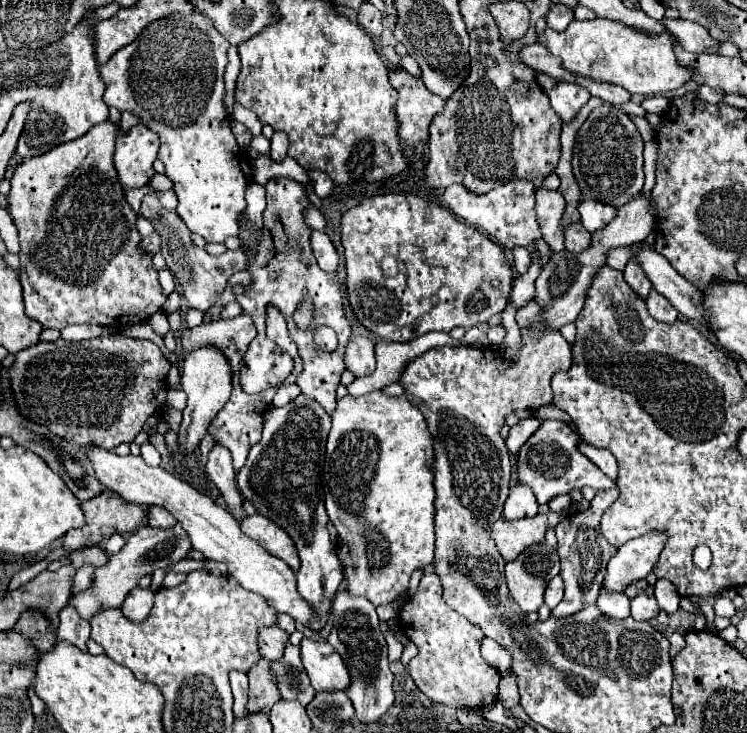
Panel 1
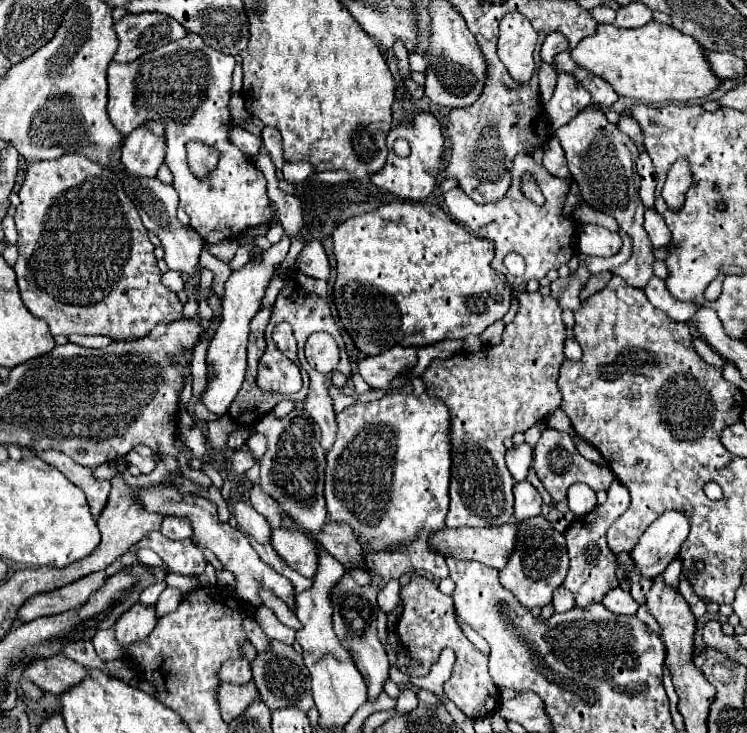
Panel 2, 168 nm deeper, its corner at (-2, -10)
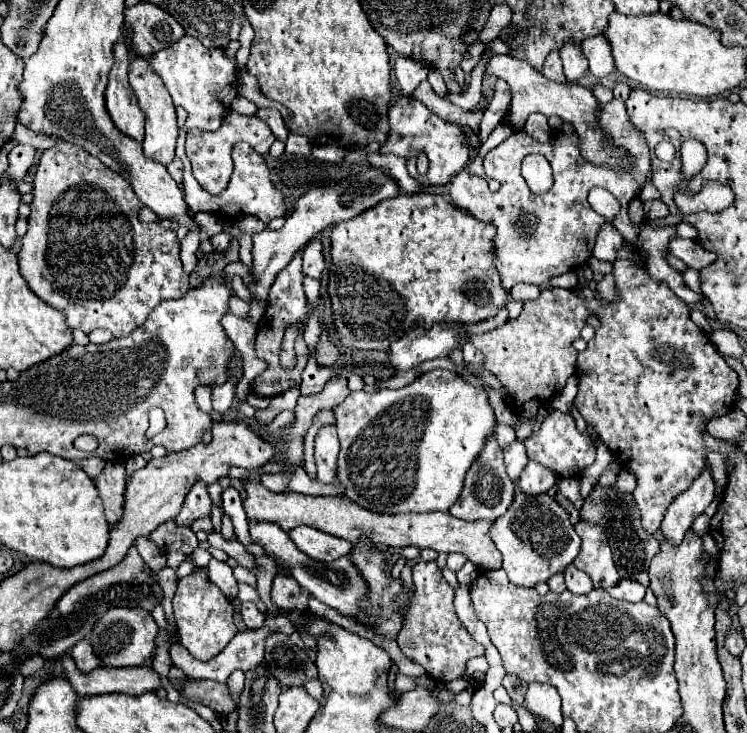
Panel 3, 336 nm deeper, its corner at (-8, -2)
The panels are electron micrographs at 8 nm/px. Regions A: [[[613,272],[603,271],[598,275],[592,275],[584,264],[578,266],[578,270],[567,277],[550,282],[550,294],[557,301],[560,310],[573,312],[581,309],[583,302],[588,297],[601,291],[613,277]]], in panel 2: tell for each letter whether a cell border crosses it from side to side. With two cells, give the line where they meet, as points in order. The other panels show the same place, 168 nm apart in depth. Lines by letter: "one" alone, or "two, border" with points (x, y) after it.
A: two, border (593, 276), (579, 294), (582, 302)

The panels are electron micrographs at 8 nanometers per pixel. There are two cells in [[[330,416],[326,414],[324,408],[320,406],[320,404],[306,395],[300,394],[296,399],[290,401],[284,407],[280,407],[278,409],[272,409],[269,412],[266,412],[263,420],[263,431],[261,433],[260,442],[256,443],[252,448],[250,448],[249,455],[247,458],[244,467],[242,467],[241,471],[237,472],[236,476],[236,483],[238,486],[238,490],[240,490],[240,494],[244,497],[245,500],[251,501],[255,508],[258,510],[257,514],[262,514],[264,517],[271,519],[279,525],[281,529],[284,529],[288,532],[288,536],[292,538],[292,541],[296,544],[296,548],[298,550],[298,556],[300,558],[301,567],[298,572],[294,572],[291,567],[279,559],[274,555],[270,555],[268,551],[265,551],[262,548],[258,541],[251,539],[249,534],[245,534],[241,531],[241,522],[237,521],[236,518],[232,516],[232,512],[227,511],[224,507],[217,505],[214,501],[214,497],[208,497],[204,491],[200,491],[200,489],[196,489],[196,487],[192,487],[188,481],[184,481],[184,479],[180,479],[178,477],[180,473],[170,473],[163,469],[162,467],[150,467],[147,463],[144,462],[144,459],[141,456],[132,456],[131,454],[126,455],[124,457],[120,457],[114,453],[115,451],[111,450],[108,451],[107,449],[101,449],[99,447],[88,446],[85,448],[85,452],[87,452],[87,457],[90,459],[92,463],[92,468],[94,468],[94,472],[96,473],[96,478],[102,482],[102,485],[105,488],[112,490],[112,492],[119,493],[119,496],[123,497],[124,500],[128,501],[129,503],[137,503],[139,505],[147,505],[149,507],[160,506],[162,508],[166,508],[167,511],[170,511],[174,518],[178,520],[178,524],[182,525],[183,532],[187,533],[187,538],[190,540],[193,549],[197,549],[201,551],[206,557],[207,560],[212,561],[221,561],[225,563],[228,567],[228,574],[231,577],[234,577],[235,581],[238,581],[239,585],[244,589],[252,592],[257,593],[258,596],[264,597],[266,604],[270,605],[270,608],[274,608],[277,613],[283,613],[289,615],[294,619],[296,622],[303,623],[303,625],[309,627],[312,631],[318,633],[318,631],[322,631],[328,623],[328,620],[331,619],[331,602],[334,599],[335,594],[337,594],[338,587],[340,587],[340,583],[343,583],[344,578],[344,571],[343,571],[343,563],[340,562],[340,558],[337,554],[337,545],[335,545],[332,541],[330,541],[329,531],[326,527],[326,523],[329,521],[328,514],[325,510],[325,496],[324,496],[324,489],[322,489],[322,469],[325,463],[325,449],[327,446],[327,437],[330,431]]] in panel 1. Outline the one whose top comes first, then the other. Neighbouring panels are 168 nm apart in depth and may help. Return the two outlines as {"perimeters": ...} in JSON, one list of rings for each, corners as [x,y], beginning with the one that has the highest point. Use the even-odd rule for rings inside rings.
{"perimeters":[[[[300,394],[284,407],[266,412],[263,420],[263,431],[260,442],[250,448],[244,467],[237,472],[236,483],[240,494],[245,500],[251,501],[258,510],[257,514],[271,519],[281,529],[288,532],[288,536],[296,544],[301,567],[297,575],[297,590],[301,597],[309,602],[313,609],[313,617],[308,626],[312,631],[322,631],[331,619],[331,602],[337,594],[340,583],[343,583],[343,563],[337,554],[337,545],[330,541],[326,523],[329,521],[325,510],[324,489],[322,489],[322,469],[325,463],[325,449],[330,431],[330,416],[326,414],[320,404],[306,395]]],[[[93,446],[85,448],[85,452],[96,478],[105,488],[119,493],[129,503],[147,505],[148,508],[166,508],[178,520],[178,524],[182,525],[193,549],[201,551],[207,560],[225,563],[229,576],[234,577],[244,589],[264,597],[266,604],[277,613],[289,615],[294,621],[308,626],[309,619],[313,617],[313,609],[298,593],[295,572],[282,559],[265,551],[249,534],[243,533],[241,522],[232,516],[230,510],[217,505],[214,497],[208,497],[204,491],[180,479],[178,472],[170,473],[160,466],[150,467],[141,456],[129,454],[120,457],[113,450]]]]}

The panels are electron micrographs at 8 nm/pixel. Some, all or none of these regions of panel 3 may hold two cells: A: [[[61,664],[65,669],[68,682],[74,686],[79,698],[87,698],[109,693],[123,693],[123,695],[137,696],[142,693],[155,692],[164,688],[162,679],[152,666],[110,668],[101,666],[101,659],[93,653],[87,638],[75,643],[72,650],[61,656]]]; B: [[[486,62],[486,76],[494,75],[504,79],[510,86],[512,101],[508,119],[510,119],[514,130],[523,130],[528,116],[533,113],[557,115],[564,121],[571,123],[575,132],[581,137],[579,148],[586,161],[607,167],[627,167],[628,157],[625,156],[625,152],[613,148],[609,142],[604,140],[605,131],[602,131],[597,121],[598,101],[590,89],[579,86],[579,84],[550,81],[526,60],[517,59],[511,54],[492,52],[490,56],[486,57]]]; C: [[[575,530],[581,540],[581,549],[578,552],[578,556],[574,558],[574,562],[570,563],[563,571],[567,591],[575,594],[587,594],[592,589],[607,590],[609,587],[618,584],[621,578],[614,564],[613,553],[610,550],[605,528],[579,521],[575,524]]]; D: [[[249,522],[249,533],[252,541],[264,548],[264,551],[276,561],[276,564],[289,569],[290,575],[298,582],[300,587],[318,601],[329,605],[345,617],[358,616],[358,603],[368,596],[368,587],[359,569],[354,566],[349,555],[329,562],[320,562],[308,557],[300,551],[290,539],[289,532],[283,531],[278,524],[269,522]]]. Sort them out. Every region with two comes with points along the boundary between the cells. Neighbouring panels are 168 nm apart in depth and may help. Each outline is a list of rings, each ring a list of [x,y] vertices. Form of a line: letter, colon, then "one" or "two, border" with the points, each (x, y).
A: two, border (69, 653), (74, 665), (83, 672), (88, 672), (96, 666), (100, 666)
B: one
C: two, border (572, 563), (585, 572), (595, 588)
D: one

